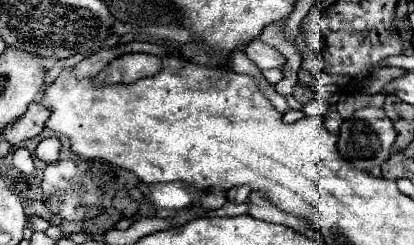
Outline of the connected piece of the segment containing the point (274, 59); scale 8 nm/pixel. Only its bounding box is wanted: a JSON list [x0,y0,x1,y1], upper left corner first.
[244,40,286,70]

